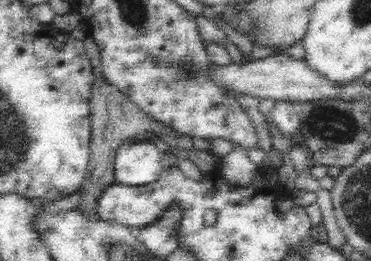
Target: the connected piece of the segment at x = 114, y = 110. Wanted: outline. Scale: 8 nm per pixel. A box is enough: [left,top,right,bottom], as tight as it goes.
[78,76,193,218]

